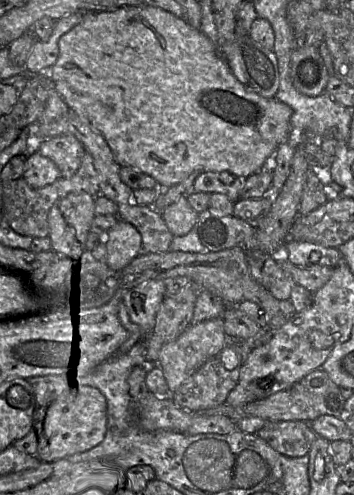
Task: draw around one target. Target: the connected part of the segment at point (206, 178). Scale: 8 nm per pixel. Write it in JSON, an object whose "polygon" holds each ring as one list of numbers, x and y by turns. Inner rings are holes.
{"polygon":[[203,172,194,180,191,193,220,193,226,195,232,202,240,199,240,193,246,178,237,177,229,172]]}

